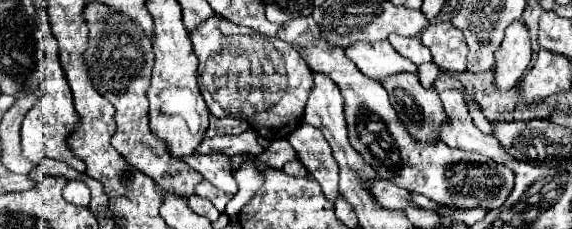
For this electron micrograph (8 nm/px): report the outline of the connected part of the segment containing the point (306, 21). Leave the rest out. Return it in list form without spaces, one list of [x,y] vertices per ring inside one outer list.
[[[297,17],[287,21],[277,37],[293,45],[313,71],[325,73],[337,83],[345,97],[345,121],[349,129],[349,141],[357,149],[357,153],[379,173],[379,177],[411,193],[421,193],[427,199],[447,207],[479,207],[485,211],[493,211],[507,201],[515,181],[515,173],[509,167],[499,165],[493,159],[485,159],[479,153],[451,149],[443,141],[423,143],[411,137],[407,127],[395,115],[387,91],[375,79],[367,79],[355,67],[355,63],[345,57],[341,47],[329,47],[313,17]]]

